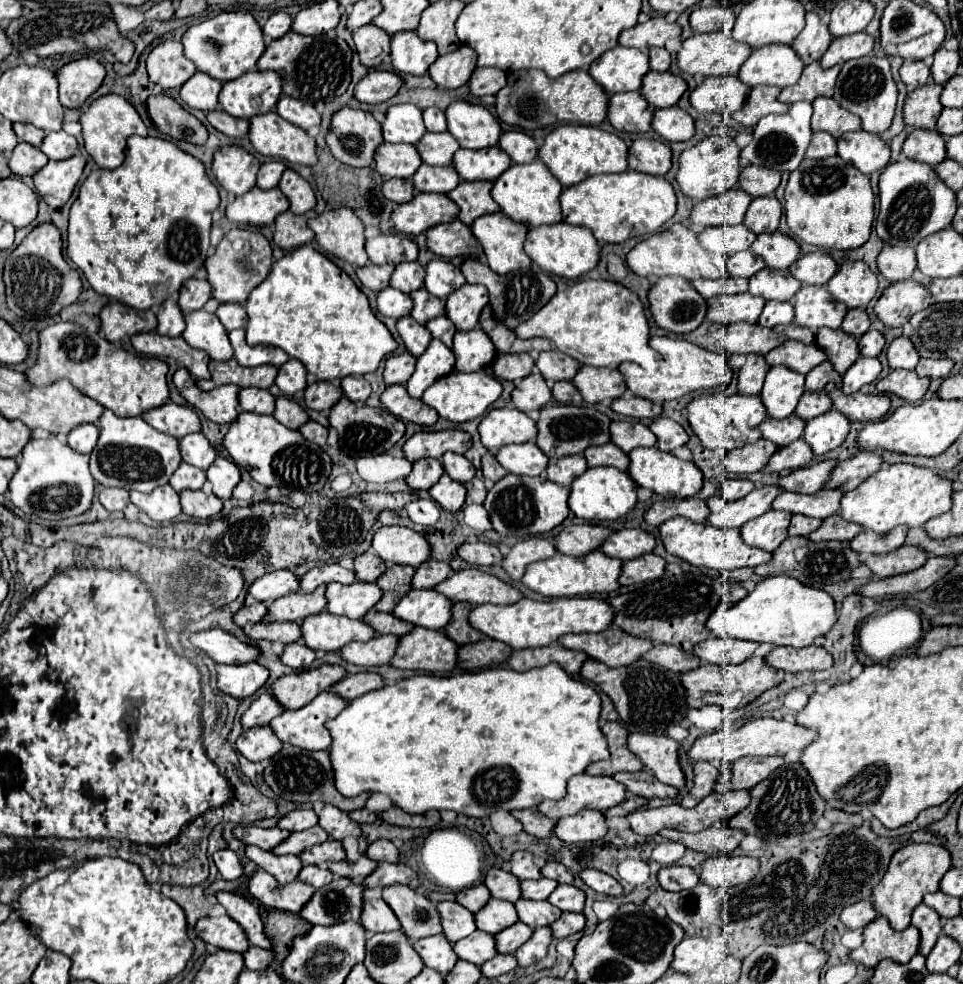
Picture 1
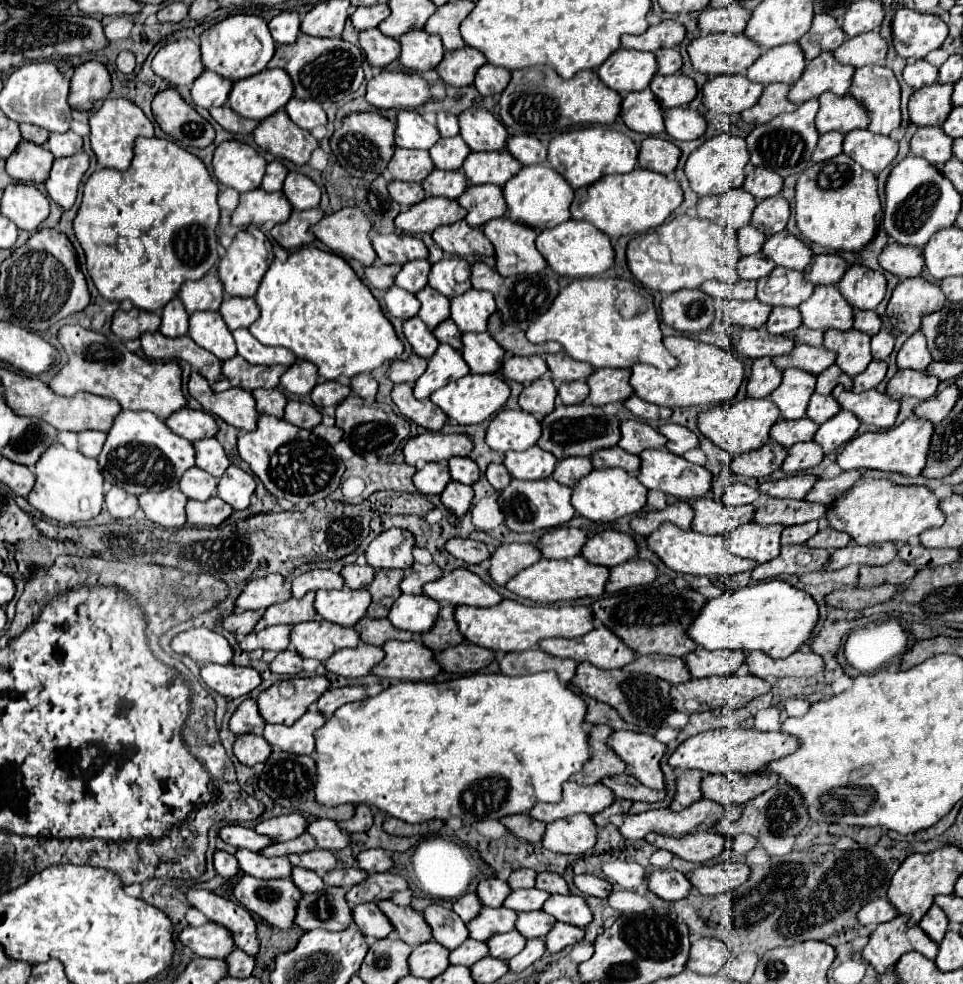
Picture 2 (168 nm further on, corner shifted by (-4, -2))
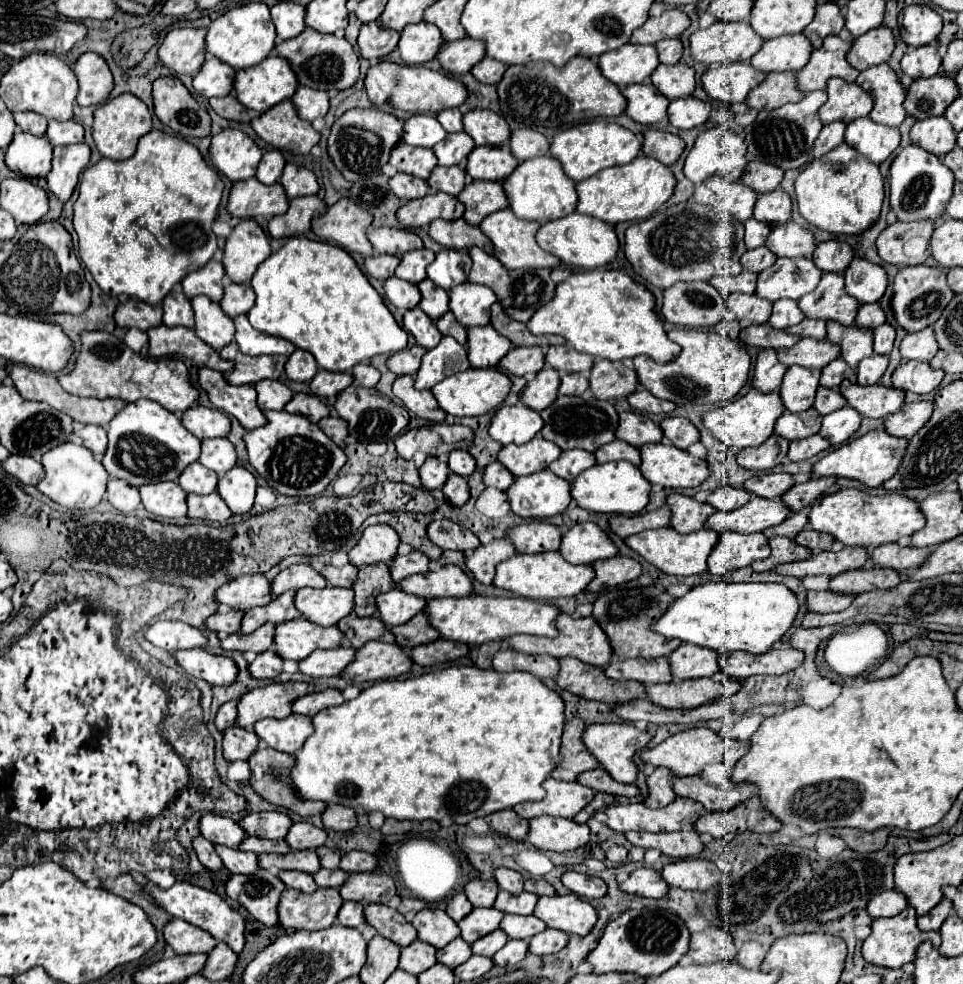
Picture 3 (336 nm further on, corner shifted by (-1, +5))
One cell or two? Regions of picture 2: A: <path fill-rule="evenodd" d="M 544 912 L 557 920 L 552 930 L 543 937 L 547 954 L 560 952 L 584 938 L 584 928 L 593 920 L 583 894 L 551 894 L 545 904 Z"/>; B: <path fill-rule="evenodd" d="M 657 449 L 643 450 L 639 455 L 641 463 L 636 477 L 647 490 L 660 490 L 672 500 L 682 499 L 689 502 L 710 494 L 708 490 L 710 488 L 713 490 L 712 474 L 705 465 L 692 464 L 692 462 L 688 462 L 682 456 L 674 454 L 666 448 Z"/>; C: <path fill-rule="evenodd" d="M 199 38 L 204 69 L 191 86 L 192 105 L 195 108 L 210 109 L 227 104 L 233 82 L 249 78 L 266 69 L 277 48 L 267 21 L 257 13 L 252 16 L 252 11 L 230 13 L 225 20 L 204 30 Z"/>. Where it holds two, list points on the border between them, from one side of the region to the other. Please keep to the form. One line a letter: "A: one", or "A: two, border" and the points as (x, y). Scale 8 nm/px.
A: two, border (557, 921), (574, 923), (583, 929)
B: one
C: two, border (204, 69), (209, 69), (227, 78), (232, 83)

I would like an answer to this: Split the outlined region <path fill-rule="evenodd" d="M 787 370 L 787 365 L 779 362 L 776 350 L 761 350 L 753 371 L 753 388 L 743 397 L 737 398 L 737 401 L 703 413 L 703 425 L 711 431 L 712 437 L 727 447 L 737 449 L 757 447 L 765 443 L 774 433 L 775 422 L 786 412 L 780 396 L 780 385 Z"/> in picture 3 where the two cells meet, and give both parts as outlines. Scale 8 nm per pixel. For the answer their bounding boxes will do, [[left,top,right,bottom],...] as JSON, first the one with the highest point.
[[753,350,787,393],[702,388,786,449]]

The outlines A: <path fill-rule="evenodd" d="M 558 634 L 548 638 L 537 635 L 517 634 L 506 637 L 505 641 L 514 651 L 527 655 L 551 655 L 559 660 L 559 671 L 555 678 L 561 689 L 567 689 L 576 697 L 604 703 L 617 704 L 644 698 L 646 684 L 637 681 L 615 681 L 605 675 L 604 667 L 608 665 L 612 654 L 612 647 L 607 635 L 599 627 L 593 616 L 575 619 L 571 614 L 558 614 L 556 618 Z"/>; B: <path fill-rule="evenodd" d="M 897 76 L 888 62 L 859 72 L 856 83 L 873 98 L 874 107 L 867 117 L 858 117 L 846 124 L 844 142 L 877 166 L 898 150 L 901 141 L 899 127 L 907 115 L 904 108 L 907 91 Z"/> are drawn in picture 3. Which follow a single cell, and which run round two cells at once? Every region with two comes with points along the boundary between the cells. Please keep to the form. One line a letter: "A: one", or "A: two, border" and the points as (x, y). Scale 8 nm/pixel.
A: two, border (558, 659), (562, 656), (573, 656), (603, 668)
B: two, border (868, 116), (877, 122), (898, 128)

